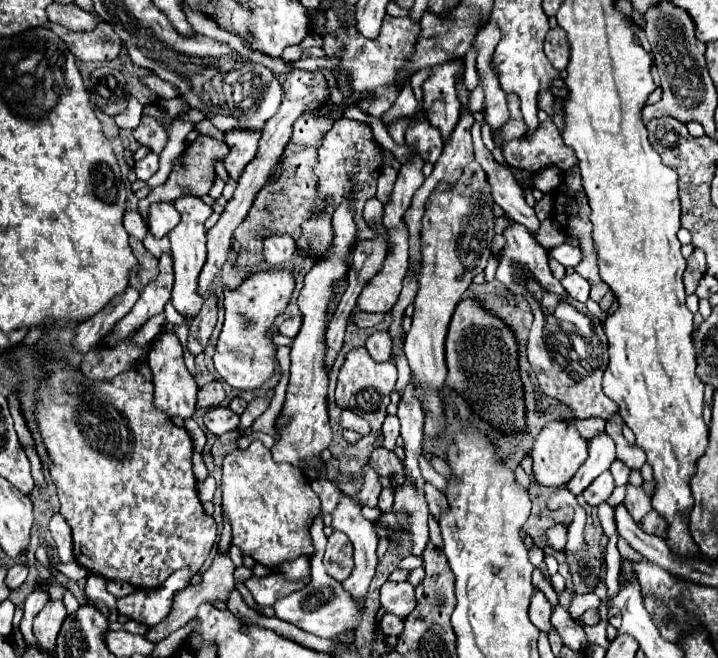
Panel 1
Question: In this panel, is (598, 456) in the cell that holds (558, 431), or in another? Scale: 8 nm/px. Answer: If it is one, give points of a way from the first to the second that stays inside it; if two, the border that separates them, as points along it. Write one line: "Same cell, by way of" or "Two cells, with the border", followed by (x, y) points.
Two cells, with the border (565, 487), (566, 484), (573, 478), (573, 475), (577, 473), (579, 467), (581, 467), (581, 465), (583, 465), (583, 463), (587, 460), (588, 442)

